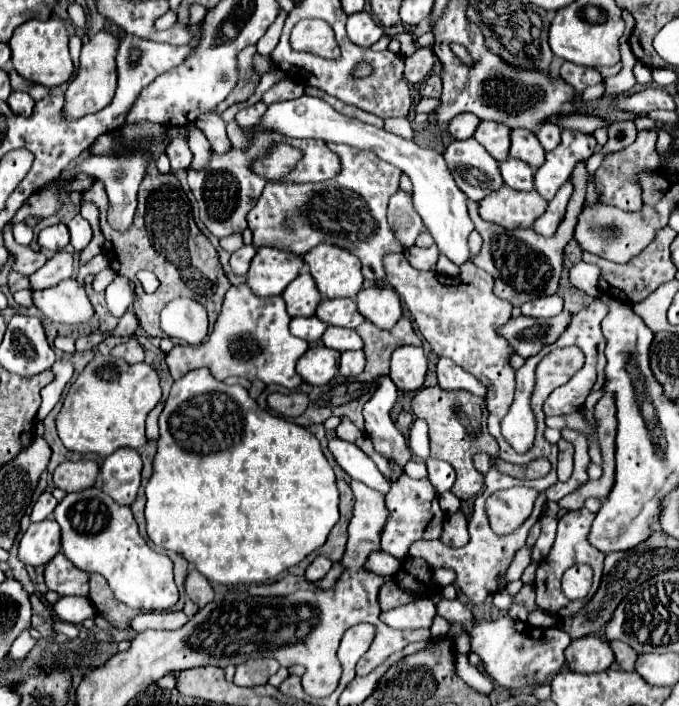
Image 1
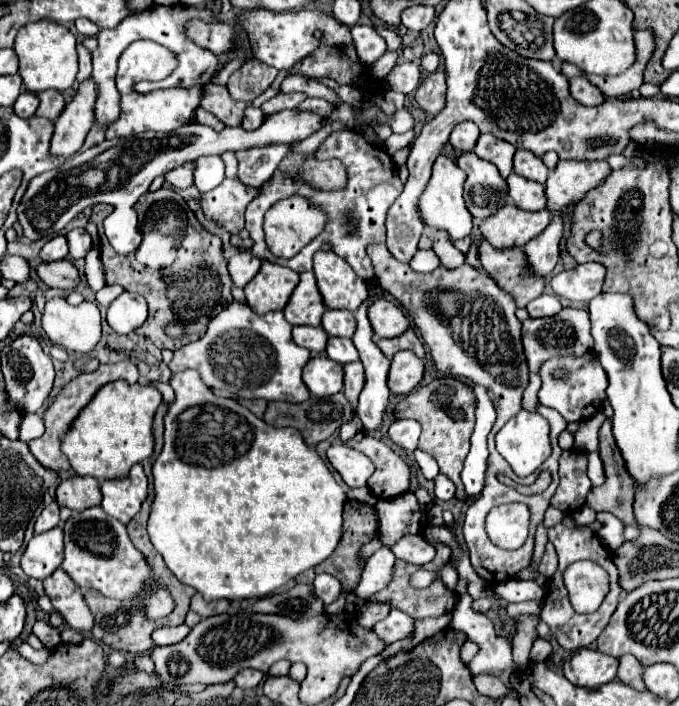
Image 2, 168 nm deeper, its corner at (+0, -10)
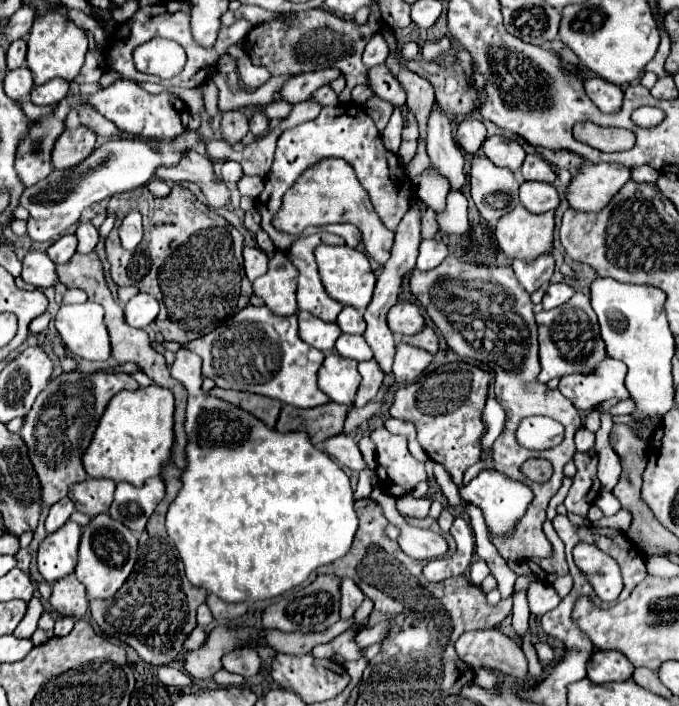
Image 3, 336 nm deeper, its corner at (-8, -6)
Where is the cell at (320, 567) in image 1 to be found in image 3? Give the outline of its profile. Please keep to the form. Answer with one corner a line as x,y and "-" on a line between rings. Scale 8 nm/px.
344,578
344,580
342,580
340,590
342,590
340,616
342,616
342,620
350,620
350,618
354,616
356,608
362,604
362,600
364,600
366,596
360,592
360,588
358,588
350,578

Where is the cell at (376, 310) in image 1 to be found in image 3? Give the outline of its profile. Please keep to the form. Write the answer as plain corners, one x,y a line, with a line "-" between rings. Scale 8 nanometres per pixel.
398,302
388,312
388,326
394,334
414,336
424,328
424,316
420,314
420,308
416,304

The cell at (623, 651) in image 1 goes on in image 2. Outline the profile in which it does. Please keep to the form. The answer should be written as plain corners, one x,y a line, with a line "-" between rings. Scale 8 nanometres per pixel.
626,654
620,658
620,668
618,668
618,680
632,686
634,690
646,690
644,680
642,680
642,670
644,666
634,660
634,656

